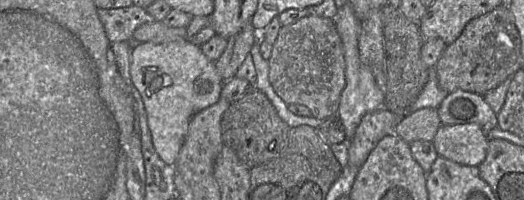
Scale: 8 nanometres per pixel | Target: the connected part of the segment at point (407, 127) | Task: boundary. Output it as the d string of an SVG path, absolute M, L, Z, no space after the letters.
M424 107L398 120L393 133L409 144L417 140L433 142L441 125L437 108Z

